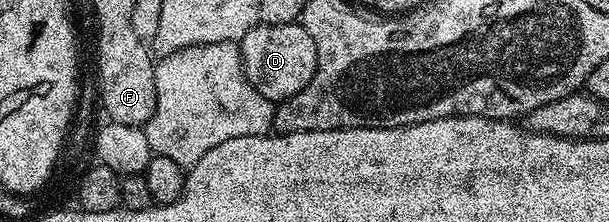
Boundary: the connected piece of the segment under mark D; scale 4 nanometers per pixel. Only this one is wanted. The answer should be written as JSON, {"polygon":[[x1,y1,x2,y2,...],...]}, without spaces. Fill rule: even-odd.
{"polygon":[[258,23,243,35,239,48,245,78,255,91,259,91,259,95,263,95,271,102,286,101,291,95,303,91,303,87,307,87,307,83,311,83,315,75,317,66,315,39,307,35,307,31,300,23,292,25]]}

